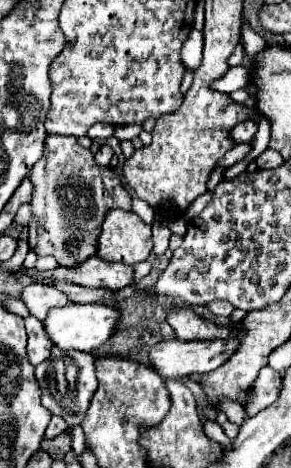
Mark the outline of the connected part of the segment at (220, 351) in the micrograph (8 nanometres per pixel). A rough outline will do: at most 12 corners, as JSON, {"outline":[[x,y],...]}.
{"outline":[[160,341],[150,367],[164,381],[218,369],[238,347],[230,341]]}

